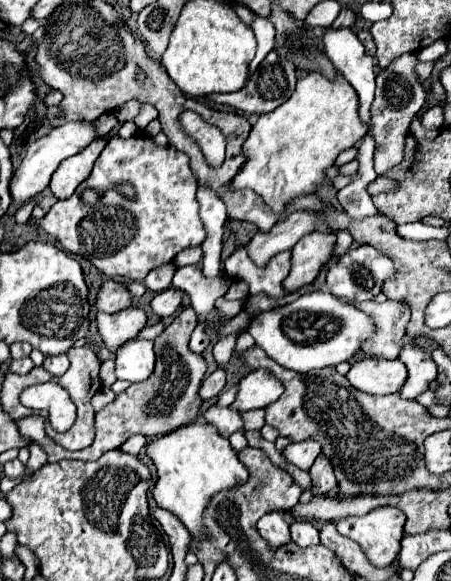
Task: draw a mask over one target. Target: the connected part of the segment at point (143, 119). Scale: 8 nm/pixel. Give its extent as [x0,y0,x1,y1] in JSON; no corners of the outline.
[133,104,157,130]

